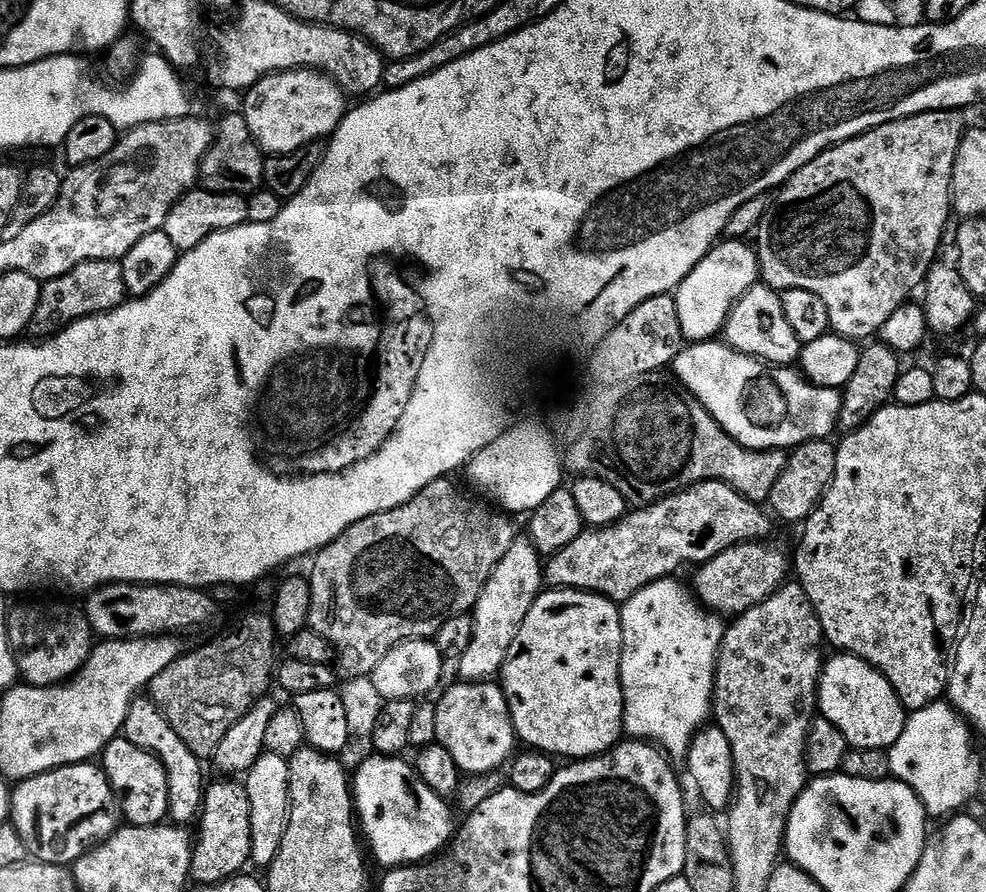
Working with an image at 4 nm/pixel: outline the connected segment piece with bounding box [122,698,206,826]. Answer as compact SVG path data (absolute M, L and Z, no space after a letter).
M137 698L133 700L130 710L126 714L126 722L122 733L123 739L134 742L142 750L148 752L158 760L166 772L168 783L168 815L167 819L176 826L188 826L200 815L200 808L204 804L204 768L201 757L194 755L190 746L178 738L178 734L170 726L170 722L162 714L159 707L151 698Z

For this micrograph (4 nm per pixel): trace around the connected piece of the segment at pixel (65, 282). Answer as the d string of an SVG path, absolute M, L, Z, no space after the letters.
M91 260L74 266L64 276L43 281L38 298L38 310L30 329L36 338L51 338L87 316L98 316L102 312L113 312L126 300L124 265L119 260Z

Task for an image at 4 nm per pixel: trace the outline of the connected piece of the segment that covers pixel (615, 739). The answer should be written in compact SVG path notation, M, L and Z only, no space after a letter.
M574 588L541 591L530 614L526 614L499 674L517 737L523 743L525 740L529 749L547 752L553 758L569 756L567 759L572 762L611 752L625 735L624 695L620 685L623 645L620 609L613 601Z

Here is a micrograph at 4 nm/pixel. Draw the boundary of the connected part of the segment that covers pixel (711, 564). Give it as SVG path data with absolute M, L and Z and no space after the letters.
M764 542L735 544L733 548L727 548L722 554L699 565L695 569L695 599L713 613L735 618L773 596L789 579L790 560L789 557L787 560L778 549L767 548L766 545Z

